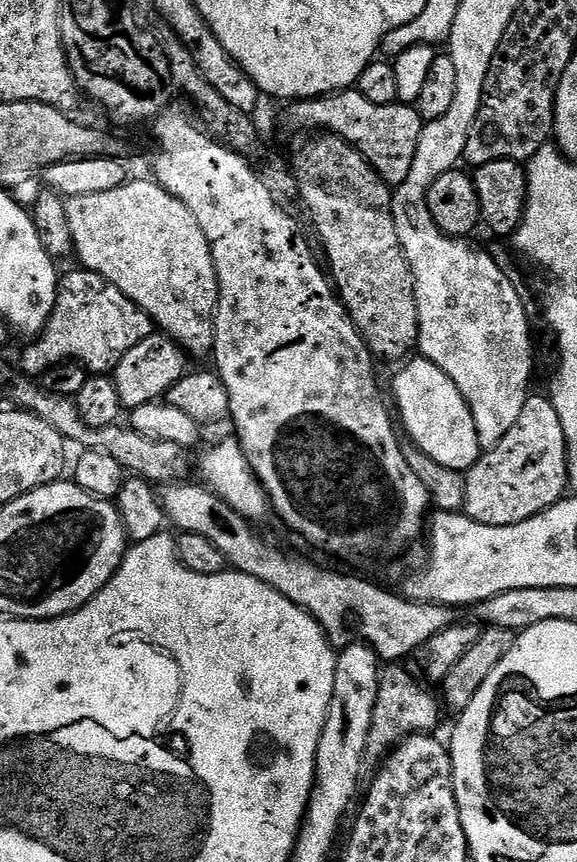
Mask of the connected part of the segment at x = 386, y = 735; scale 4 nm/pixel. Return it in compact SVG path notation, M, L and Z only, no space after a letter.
M392 662L381 671L378 686L378 702L374 702L374 718L370 722L370 738L366 738L364 766L368 770L379 769L396 745L407 736L432 734L440 724L442 704L423 679L411 676L399 663Z

